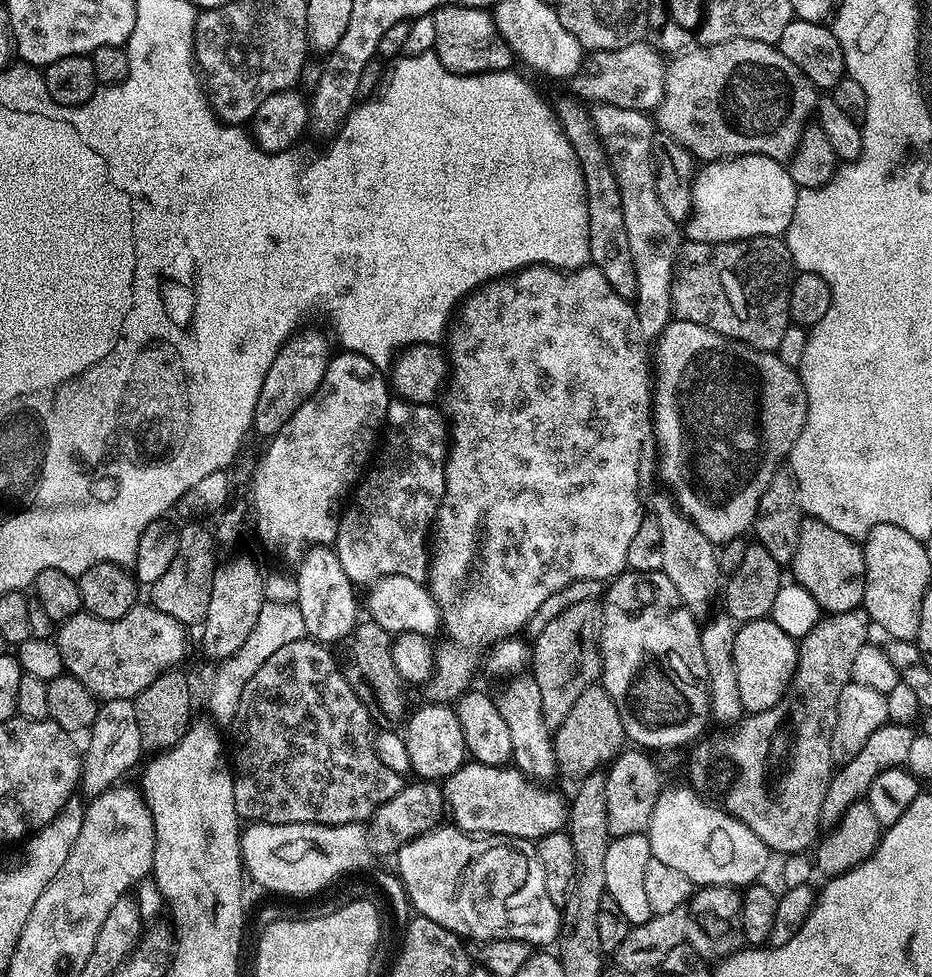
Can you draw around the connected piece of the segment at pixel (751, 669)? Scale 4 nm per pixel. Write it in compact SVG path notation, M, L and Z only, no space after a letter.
M770 618L749 620L736 629L734 638L734 670L738 674L738 698L745 713L770 710L788 693L796 673L798 644Z

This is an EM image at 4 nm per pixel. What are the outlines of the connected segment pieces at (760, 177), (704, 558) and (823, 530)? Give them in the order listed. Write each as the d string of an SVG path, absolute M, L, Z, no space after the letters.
M730 156L727 160L713 160L705 163L704 168L695 173L692 182L692 214L686 221L686 236L688 240L694 242L706 242L707 244L717 244L718 242L730 242L731 240L749 240L755 236L779 236L783 237L790 226L790 218L794 218L794 206L796 205L797 187L794 178L790 178L787 167L781 161L770 158L769 156Z
M663 495L654 497L652 504L650 500L651 515L656 517L658 527L662 529L662 566L660 571L663 572L666 578L670 578L670 582L674 582L674 590L678 590L682 602L692 611L693 616L703 618L708 612L708 607L712 604L712 599L715 596L717 599L718 589L722 584L722 573L717 564L718 548L717 545L706 538L706 534L702 534L702 530L698 530L698 526L691 524L681 514L669 495Z
M806 518L800 524L798 546L792 555L791 579L808 591L825 613L845 612L861 607L866 586L866 562L863 547L838 530L830 530L826 522Z

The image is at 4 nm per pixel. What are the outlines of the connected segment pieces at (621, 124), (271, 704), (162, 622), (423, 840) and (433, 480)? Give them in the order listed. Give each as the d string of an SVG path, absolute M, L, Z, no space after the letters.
M597 104L591 109L590 119L598 138L604 143L604 152L614 170L618 190L622 198L622 218L626 222L626 239L630 242L630 258L634 258L634 270L638 278L635 310L640 333L646 338L655 338L673 319L672 314L672 270L676 257L682 247L682 232L678 222L666 214L656 189L656 171L652 168L652 146L654 143L654 124L645 113L638 110L622 110L622 106Z
M306 636L298 641L289 642L268 657L255 671L254 676L242 686L238 710L230 727L230 767L234 773L234 806L241 821L253 824L358 824L371 821L381 805L401 792L404 785L403 775L385 766L378 758L373 744L374 721L358 698L358 694L350 690L350 682L346 682L344 673L340 671L337 657L329 650L331 649L323 643Z
M140 602L122 618L107 620L91 616L89 612L75 612L59 625L55 644L64 659L67 675L78 678L92 695L105 700L132 700L146 690L161 673L175 669L188 652L185 625L170 614Z
M441 826L425 836L407 841L395 853L394 860L395 871L404 883L411 907L461 938L472 939L472 942L524 940L533 946L548 946L560 935L562 912L557 901L547 893L546 874L533 841L513 836L473 834L455 826Z
M393 399L388 405L386 435L382 440L384 453L379 456L351 493L352 505L343 509L334 541L337 560L352 583L361 586L366 580L374 582L381 576L405 576L423 581L428 575L430 559L430 525L436 508L444 496L444 461L448 458L448 428L439 407L432 404L411 404L408 400Z

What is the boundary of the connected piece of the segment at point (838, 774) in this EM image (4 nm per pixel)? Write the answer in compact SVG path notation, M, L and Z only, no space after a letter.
M889 722L878 730L874 730L874 734L870 734L870 738L866 740L866 746L862 746L862 750L850 762L839 765L833 771L832 781L826 790L826 798L822 801L821 825L835 826L839 823L854 801L867 797L870 786L874 782L874 778L878 778L878 774L891 768L907 765L913 735L913 729L907 724Z

